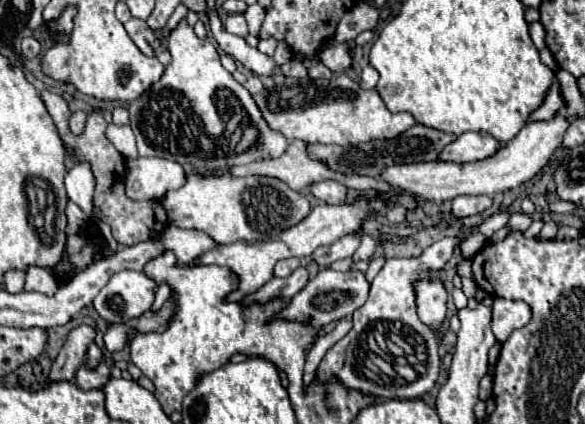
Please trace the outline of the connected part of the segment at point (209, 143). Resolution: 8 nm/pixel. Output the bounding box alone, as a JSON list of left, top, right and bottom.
[129,18,287,170]

